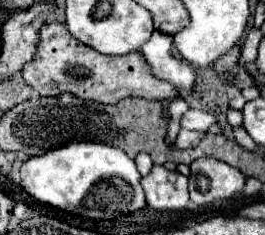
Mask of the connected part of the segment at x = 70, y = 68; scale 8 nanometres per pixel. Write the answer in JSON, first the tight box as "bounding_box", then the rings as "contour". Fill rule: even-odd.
{"bounding_box":[23,21,175,103],"contour":[[[51,21],[43,23],[39,29],[39,45],[35,57],[23,65],[23,79],[39,95],[51,97],[59,93],[73,93],[83,99],[95,99],[103,103],[115,103],[125,97],[145,97],[145,99],[163,99],[171,97],[175,89],[171,85],[151,77],[147,63],[139,57],[139,51],[127,55],[103,55],[87,45],[79,43],[67,29],[65,23]]]}

